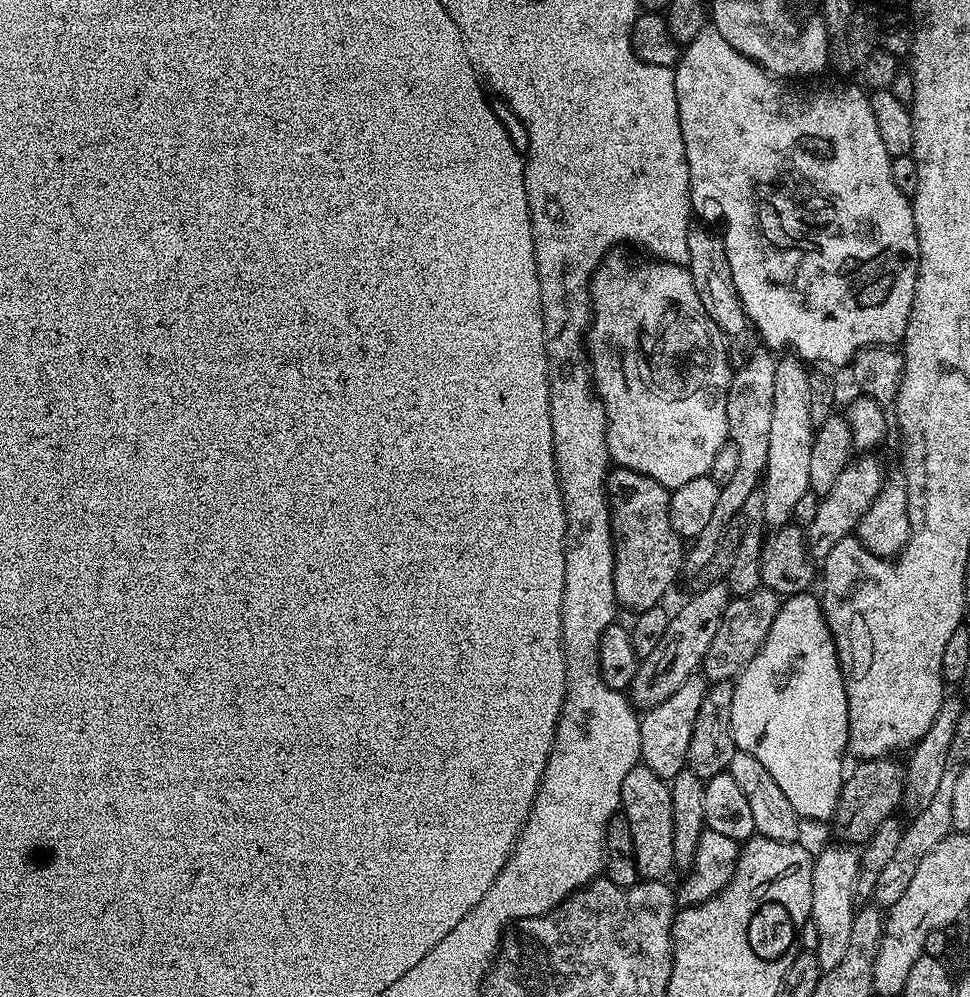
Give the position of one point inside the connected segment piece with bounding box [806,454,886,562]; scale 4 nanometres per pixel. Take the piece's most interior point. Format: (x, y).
(840, 510)

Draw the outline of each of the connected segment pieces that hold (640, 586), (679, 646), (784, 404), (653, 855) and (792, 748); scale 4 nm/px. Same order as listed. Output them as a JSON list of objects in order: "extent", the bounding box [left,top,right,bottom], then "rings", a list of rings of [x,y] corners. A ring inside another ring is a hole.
[{"extent":[604,467,686,614],"rings":[[[613,467],[604,484],[608,493],[608,521],[612,527],[612,549],[614,550],[614,594],[616,603],[631,614],[639,614],[657,607],[668,592],[668,587],[676,580],[680,568],[686,564],[686,544],[682,537],[670,526],[668,513],[669,489],[662,487],[654,478],[638,474],[629,468]]]},{"extent":[629,583,730,710],"rings":[[[727,583],[708,584],[697,596],[688,602],[669,619],[666,630],[657,648],[643,657],[637,665],[634,681],[629,688],[630,702],[638,710],[647,710],[670,698],[686,678],[692,676],[701,665],[706,650],[718,632],[718,626],[724,617],[726,606],[730,603]]]},{"extent":[764,359,814,529],"rings":[[[799,359],[780,360],[774,374],[774,411],[770,417],[770,454],[766,458],[764,523],[769,529],[784,527],[791,521],[794,506],[809,492],[810,450],[814,426],[810,422],[809,371]],[[804,367],[804,368],[803,368]]]},{"extent":[620,762,674,881],"rings":[[[642,762],[634,765],[622,781],[620,791],[622,815],[628,820],[633,839],[632,860],[636,864],[641,881],[663,881],[668,871],[673,871],[674,858],[674,810],[669,781],[663,780],[654,770]]]},{"extent":[732,592,849,821],"rings":[[[800,592],[796,596],[787,597],[781,603],[778,610],[778,618],[774,618],[774,626],[770,626],[770,634],[766,634],[766,642],[762,642],[758,654],[754,654],[752,661],[736,677],[734,685],[732,732],[737,749],[746,754],[754,754],[754,758],[758,758],[758,762],[762,762],[762,766],[766,766],[770,778],[774,778],[774,782],[778,782],[778,786],[782,788],[782,794],[786,794],[786,799],[790,802],[790,806],[794,806],[797,816],[803,818],[805,821],[831,821],[835,814],[836,803],[839,800],[840,788],[846,779],[844,752],[846,756],[846,753],[849,751],[848,703],[846,702],[846,690],[844,689],[844,679],[842,678],[842,670],[840,669],[840,659],[836,653],[836,644],[832,641],[832,635],[824,617],[821,601],[817,597],[815,600],[812,594]]]}]

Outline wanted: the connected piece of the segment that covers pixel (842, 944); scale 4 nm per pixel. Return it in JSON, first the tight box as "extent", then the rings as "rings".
{"extent":[812,846,860,972],"rings":[[[852,846],[824,848],[812,862],[812,914],[814,926],[818,926],[818,950],[815,952],[824,972],[834,970],[842,962],[850,942],[850,930],[854,926],[858,901],[856,879],[860,873],[860,852]]]}

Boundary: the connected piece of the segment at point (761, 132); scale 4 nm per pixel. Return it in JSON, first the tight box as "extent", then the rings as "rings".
{"extent":[674,26,920,369],"rings":[[[706,26],[698,34],[698,38],[694,38],[694,42],[683,45],[679,60],[674,65],[676,77],[674,78],[674,90],[678,98],[678,114],[680,115],[680,125],[682,126],[682,142],[686,146],[686,162],[688,163],[688,173],[690,174],[690,198],[692,199],[692,210],[697,217],[701,216],[703,223],[713,226],[721,220],[724,223],[724,236],[722,235],[722,243],[724,245],[724,254],[726,262],[730,264],[730,274],[734,278],[734,290],[738,294],[738,298],[742,302],[744,312],[748,315],[749,325],[758,335],[764,339],[763,347],[768,350],[777,350],[776,348],[793,348],[795,355],[801,361],[807,362],[812,366],[827,366],[829,369],[840,368],[851,365],[852,359],[863,348],[874,348],[877,346],[896,346],[904,339],[904,331],[906,330],[906,322],[910,318],[910,310],[914,302],[914,286],[918,278],[918,262],[920,255],[918,254],[918,234],[914,226],[914,214],[912,213],[912,201],[909,197],[902,194],[902,190],[898,190],[898,186],[894,186],[894,178],[890,178],[890,162],[892,157],[888,155],[886,146],[882,146],[882,137],[878,134],[878,125],[874,123],[874,110],[870,110],[870,102],[868,101],[869,93],[865,91],[859,83],[844,84],[841,88],[795,88],[795,83],[789,82],[784,78],[773,78],[764,68],[759,68],[750,58],[746,58],[742,54],[738,54],[738,50],[734,50],[734,46],[730,46],[726,42],[726,38],[722,38],[722,34],[718,34],[718,30],[711,26]]]}

